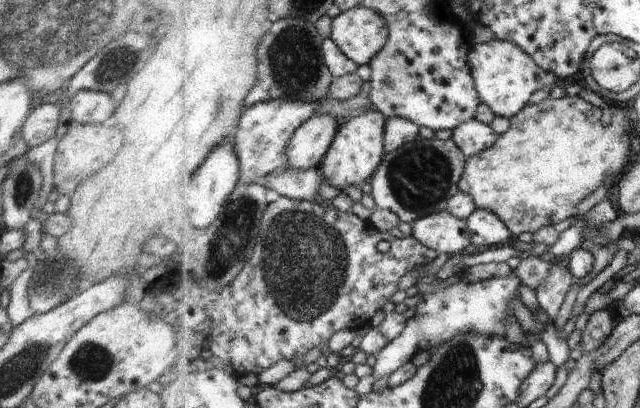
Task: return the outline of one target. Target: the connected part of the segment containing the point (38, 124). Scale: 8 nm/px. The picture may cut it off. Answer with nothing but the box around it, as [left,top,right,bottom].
[21,103,60,149]

